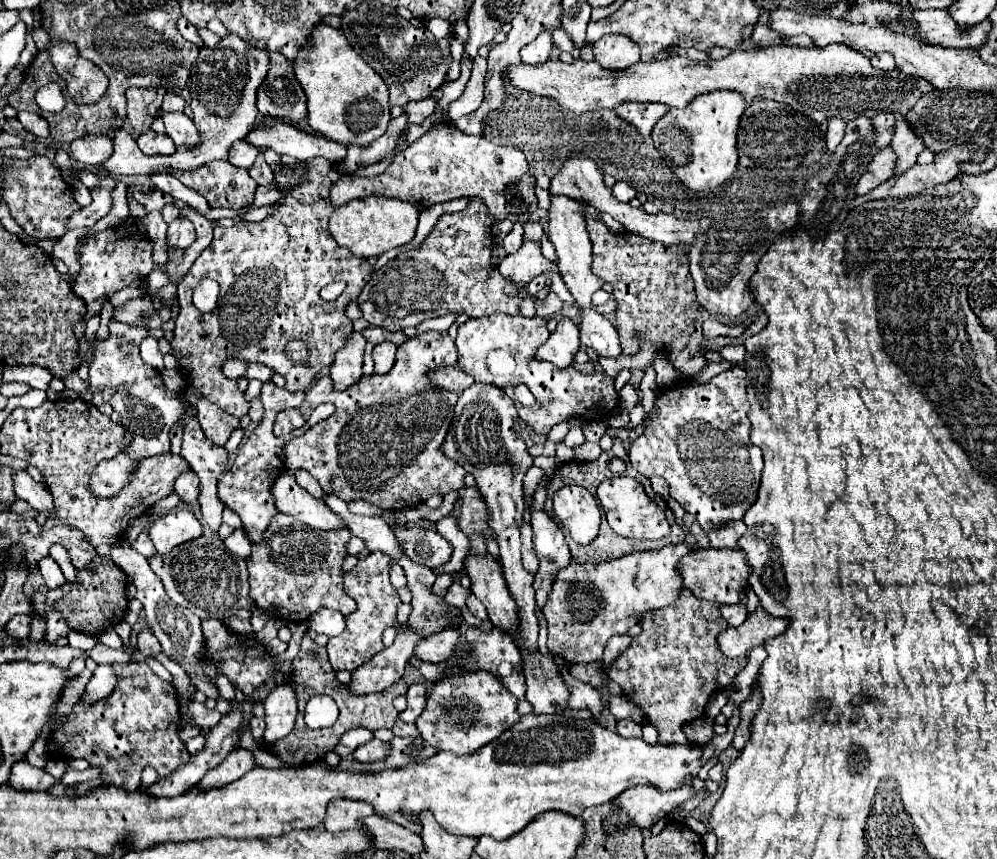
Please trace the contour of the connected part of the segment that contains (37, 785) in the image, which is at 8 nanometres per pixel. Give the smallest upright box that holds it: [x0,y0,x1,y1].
[7,760,55,792]

